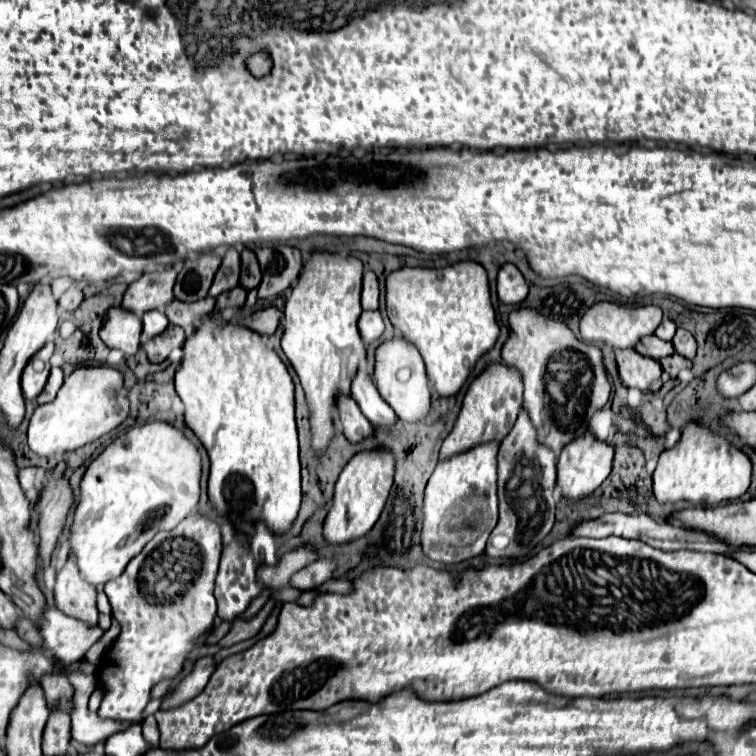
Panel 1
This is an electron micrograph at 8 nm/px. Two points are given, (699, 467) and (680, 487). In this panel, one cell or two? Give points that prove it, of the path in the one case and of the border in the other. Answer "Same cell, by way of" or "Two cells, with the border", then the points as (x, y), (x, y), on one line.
Same cell, by way of (691, 479)

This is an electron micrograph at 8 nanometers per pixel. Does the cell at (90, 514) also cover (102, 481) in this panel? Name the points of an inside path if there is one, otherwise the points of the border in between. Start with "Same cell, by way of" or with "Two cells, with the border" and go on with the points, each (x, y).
Same cell, by way of (108, 499)

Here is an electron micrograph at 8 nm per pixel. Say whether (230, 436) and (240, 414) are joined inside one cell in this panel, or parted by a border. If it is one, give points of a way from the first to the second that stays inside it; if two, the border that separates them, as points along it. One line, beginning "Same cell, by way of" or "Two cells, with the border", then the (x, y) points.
Same cell, by way of (233, 426)

